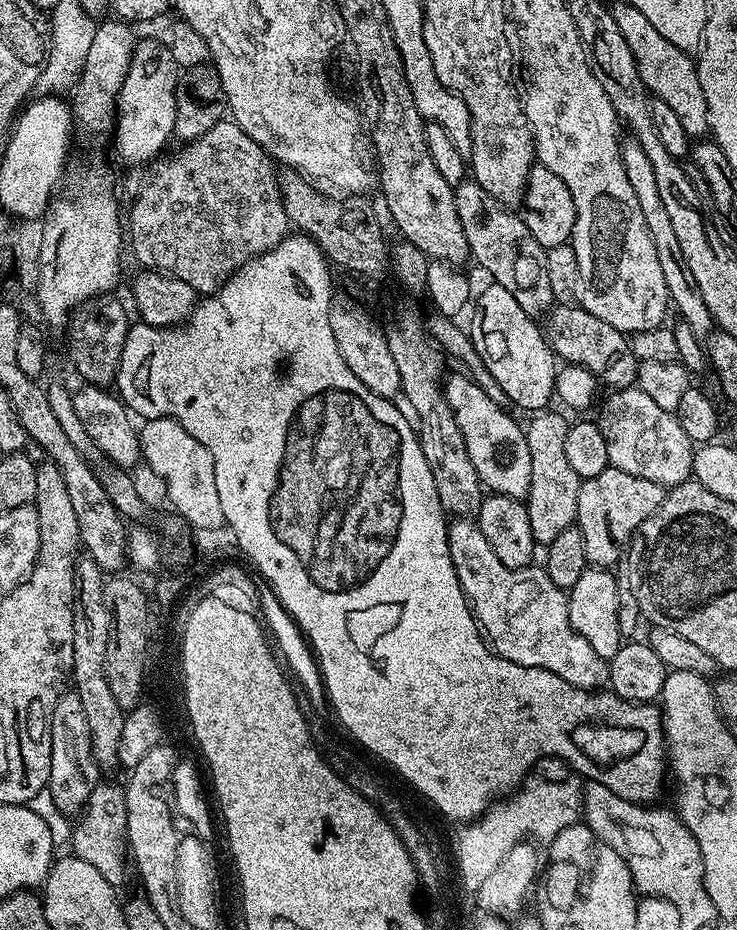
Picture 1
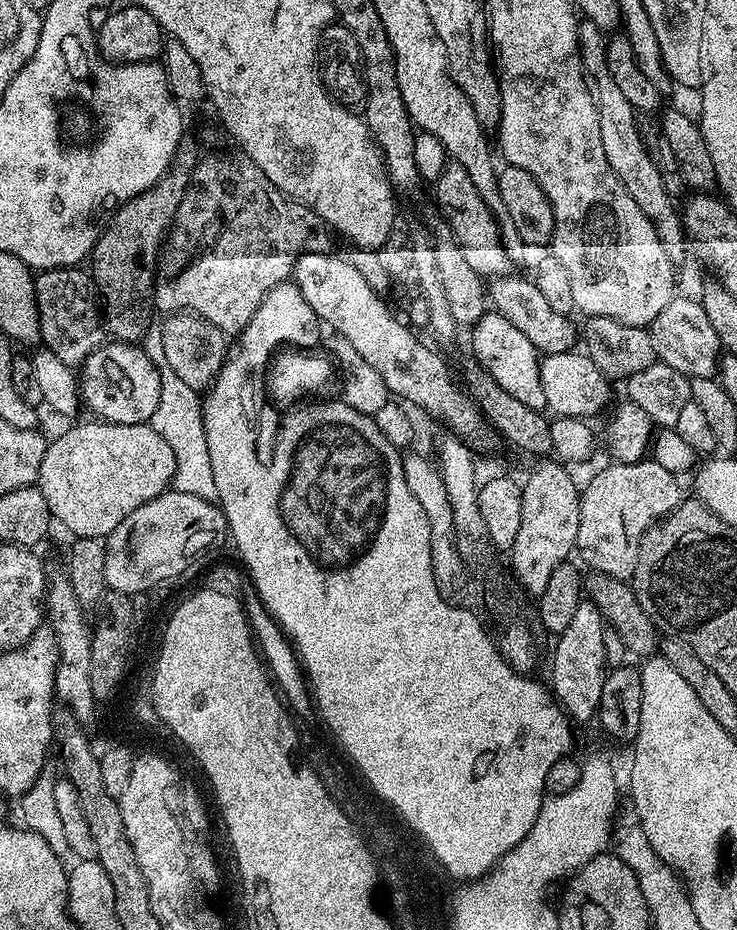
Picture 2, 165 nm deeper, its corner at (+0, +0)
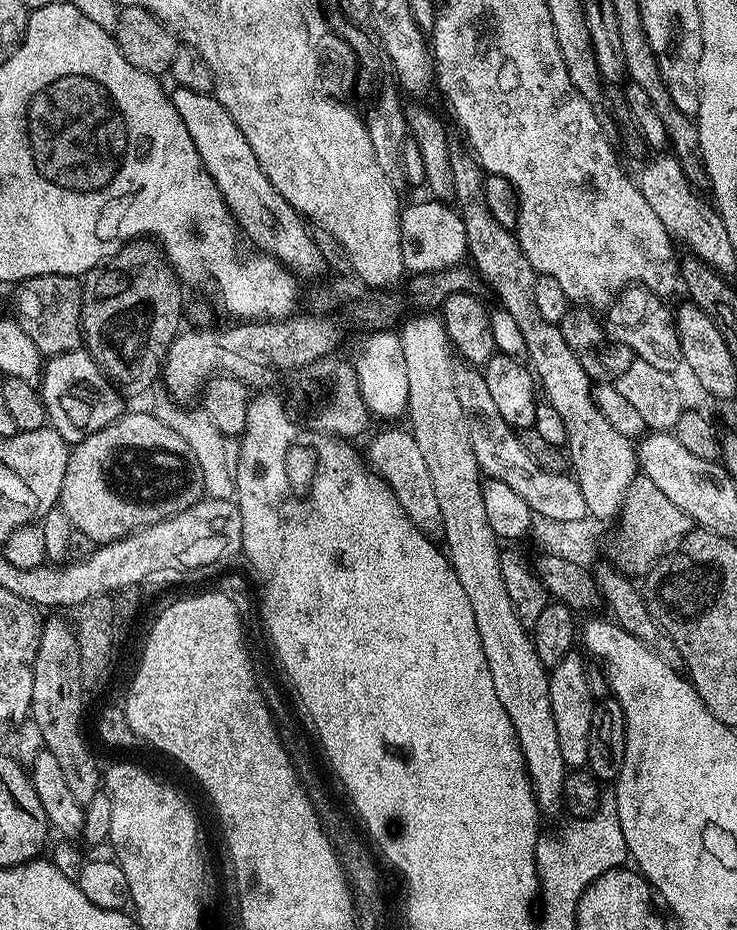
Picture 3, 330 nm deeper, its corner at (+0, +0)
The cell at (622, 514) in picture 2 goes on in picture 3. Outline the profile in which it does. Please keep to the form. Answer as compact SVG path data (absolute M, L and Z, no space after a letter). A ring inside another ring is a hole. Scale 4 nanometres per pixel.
M643 474L637 475L633 484L628 488L628 496L621 508L618 525L620 524L621 540L612 548L611 559L620 571L627 576L640 578L661 556L672 551L676 545L684 541L685 536L693 531L694 522L650 478Z

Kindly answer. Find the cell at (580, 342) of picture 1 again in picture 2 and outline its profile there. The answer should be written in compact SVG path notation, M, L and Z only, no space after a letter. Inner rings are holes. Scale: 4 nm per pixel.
M509 274L506 276L494 276L487 281L486 295L491 307L502 314L502 318L514 322L526 338L541 354L562 354L563 352L573 351L578 344L578 328L571 323L569 317L558 314L550 310L550 305L538 290L538 286L531 279L524 276Z

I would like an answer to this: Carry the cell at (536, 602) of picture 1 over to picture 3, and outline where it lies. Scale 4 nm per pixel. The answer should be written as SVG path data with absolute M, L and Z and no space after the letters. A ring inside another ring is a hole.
M388 426L385 432L380 432L368 444L366 459L382 479L388 483L390 490L394 490L394 498L406 510L410 522L418 526L422 535L433 542L444 539L444 519L442 510L438 510L438 497L434 495L434 482L430 482L430 470L426 470L426 458L422 458L422 450L418 442L414 442L411 431Z

